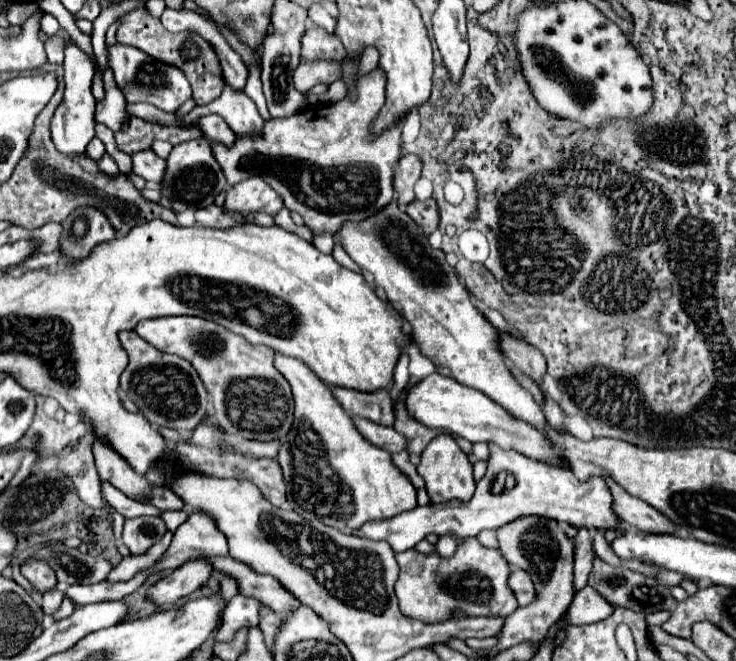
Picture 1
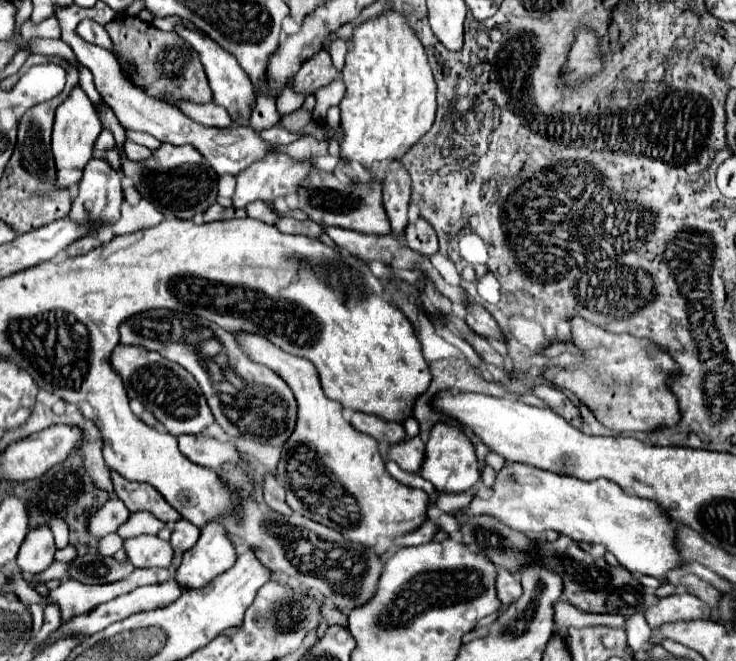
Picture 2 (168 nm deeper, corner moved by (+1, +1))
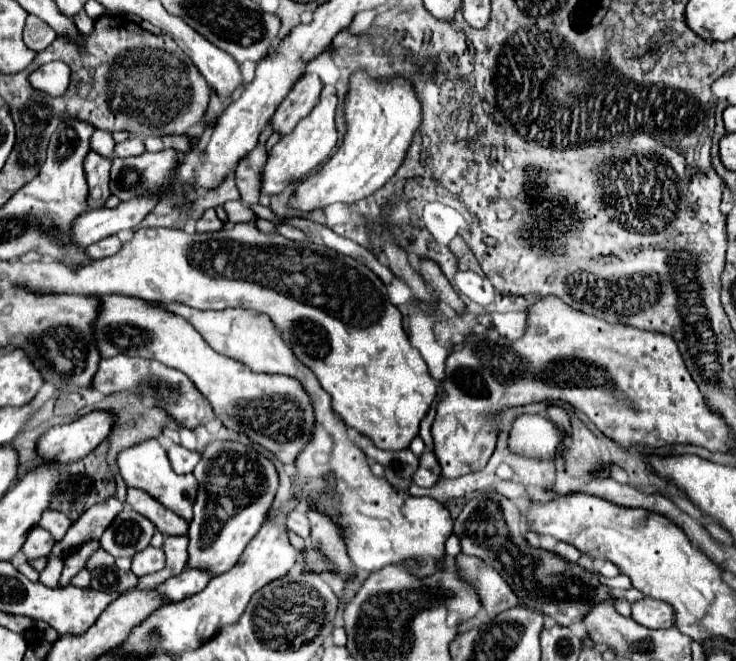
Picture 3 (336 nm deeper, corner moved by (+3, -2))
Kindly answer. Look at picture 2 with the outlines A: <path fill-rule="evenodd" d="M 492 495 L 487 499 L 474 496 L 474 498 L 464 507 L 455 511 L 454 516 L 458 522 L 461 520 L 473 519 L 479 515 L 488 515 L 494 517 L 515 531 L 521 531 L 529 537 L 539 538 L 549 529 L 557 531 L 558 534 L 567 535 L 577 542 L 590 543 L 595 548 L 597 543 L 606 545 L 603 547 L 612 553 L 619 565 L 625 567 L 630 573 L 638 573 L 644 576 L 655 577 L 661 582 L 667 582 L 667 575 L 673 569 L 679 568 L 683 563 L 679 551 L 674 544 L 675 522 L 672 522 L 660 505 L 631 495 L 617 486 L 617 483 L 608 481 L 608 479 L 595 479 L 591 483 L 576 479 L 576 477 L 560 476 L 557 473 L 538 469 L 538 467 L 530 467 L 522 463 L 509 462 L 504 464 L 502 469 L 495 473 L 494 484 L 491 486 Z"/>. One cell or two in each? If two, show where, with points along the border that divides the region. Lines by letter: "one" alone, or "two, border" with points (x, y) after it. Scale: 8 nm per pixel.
A: one

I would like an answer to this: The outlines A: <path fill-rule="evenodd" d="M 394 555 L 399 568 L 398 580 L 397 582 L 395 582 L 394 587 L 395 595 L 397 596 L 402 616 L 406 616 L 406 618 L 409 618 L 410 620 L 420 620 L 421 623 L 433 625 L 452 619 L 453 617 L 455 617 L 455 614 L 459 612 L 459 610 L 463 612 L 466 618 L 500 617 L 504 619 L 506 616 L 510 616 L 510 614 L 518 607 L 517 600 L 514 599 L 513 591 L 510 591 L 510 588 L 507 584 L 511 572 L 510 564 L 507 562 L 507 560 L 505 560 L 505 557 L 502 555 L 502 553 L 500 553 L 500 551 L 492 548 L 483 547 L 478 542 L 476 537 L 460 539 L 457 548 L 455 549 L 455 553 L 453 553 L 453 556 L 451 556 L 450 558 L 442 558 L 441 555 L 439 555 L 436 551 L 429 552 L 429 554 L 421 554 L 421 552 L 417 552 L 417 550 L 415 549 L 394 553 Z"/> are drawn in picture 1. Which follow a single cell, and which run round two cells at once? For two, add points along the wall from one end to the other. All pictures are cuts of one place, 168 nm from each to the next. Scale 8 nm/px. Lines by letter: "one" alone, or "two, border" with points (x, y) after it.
A: one

